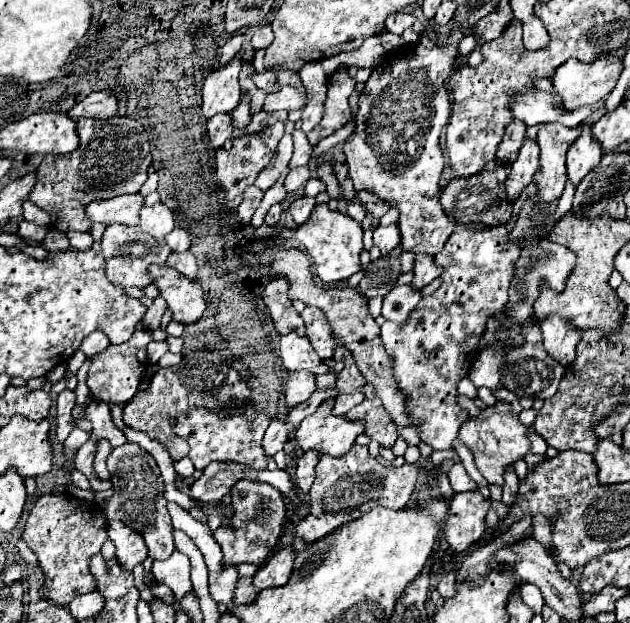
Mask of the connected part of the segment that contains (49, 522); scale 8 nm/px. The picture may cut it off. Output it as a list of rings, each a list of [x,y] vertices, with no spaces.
[[[69,493],[43,495],[27,517],[23,541],[37,555],[45,575],[45,597],[57,605],[69,605],[75,597],[97,589],[97,581],[89,571],[91,559],[107,541],[107,517],[95,503],[79,501]]]

